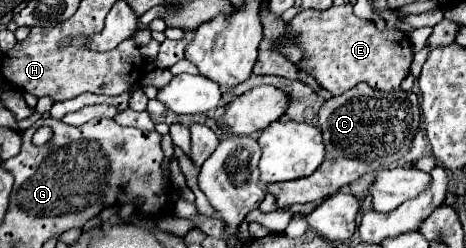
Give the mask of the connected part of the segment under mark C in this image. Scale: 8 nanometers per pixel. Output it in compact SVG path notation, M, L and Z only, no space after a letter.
M359 83L343 95L325 101L319 111L319 127L327 147L327 155L321 167L305 179L267 185L267 193L275 197L277 207L309 201L321 203L329 195L337 193L339 187L355 181L357 177L373 173L377 167L389 167L391 163L403 159L411 149L411 141L419 129L419 123L421 109L415 93L373 91L367 83Z

